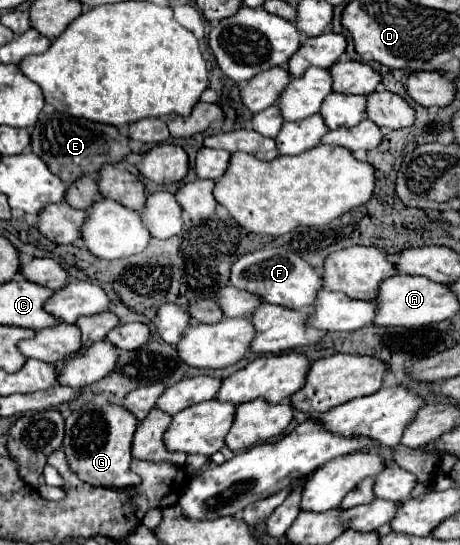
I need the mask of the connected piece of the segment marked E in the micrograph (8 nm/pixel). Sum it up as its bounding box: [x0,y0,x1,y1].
[32,114,132,184]

